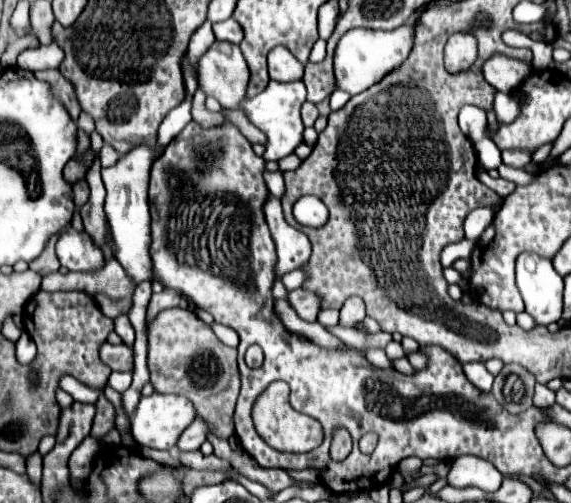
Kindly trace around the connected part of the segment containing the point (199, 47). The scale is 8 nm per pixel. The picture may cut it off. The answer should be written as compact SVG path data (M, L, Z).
M205 21L195 33L193 33L193 39L189 43L189 49L187 49L187 59L189 59L189 65L195 73L195 79L197 79L197 63L201 59L201 55L215 43L215 35L211 31L211 23Z

